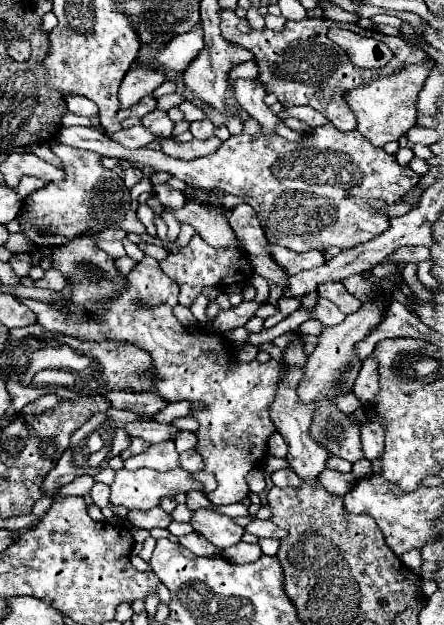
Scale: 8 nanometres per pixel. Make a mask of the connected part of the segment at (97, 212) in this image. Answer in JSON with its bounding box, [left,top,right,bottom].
[17,143,145,247]

